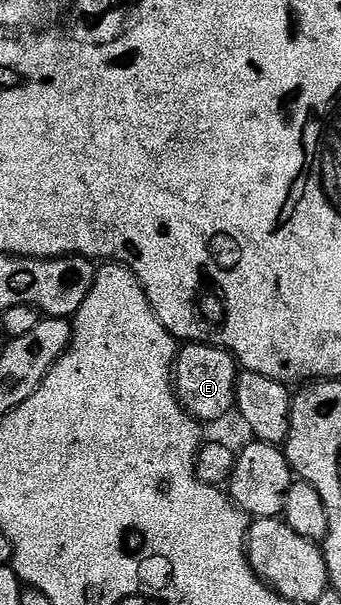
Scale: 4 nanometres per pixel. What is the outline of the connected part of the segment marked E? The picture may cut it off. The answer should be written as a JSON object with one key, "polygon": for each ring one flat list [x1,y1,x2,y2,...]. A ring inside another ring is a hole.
{"polygon":[[189,343,181,346,176,356,174,368,176,397,193,419,204,425,216,423,228,410,231,412,235,408,237,374,238,364,236,358,229,351,225,351,223,347,211,347,209,343]]}

